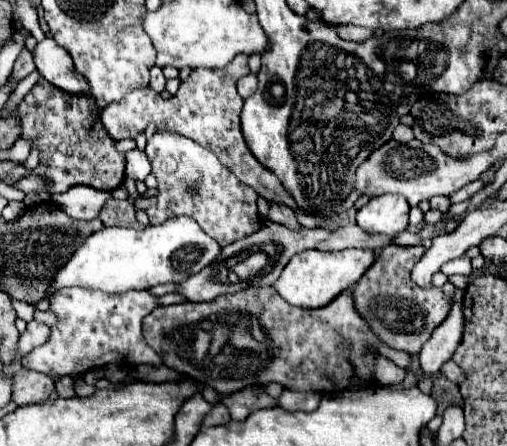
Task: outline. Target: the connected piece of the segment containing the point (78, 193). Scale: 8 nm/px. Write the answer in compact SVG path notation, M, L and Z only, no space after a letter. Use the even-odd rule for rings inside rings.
M74 186L62 194L52 194L52 202L74 220L96 218L108 198L108 192L100 192L90 186Z

